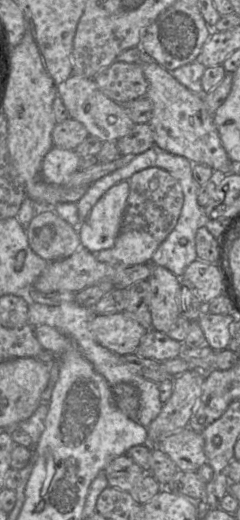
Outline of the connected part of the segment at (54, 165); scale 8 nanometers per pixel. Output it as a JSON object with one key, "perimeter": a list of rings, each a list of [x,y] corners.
{"perimeter":[[[53,146],[43,159],[40,177],[46,183],[63,185],[79,170],[80,160],[75,150]]]}

